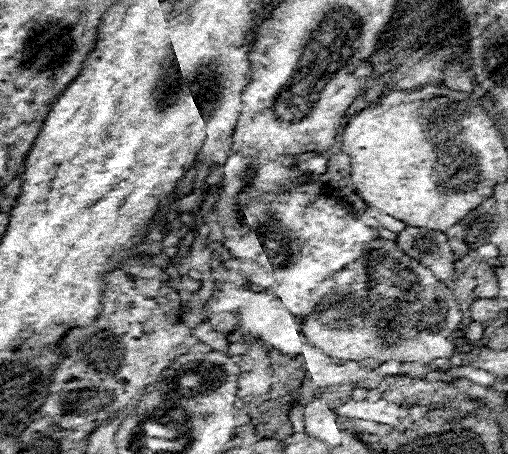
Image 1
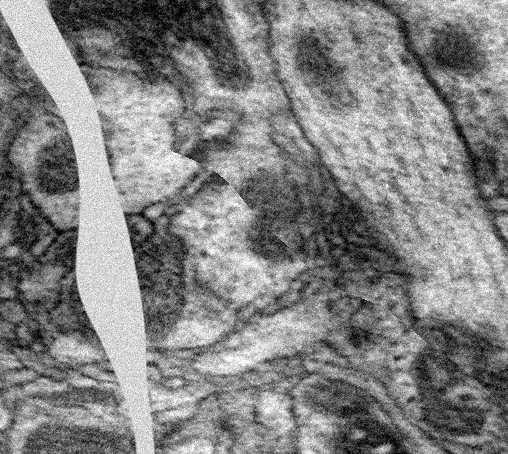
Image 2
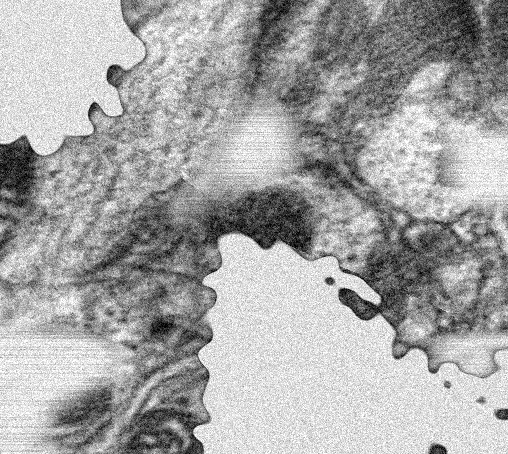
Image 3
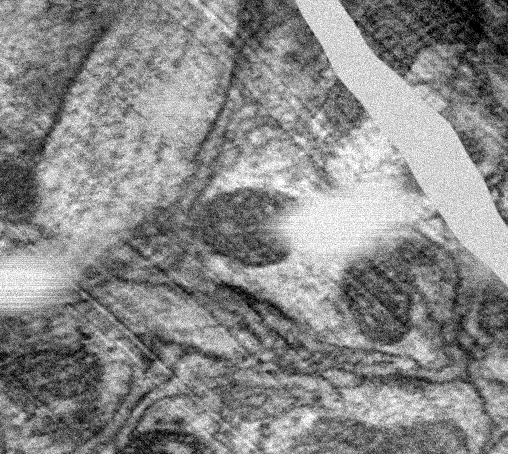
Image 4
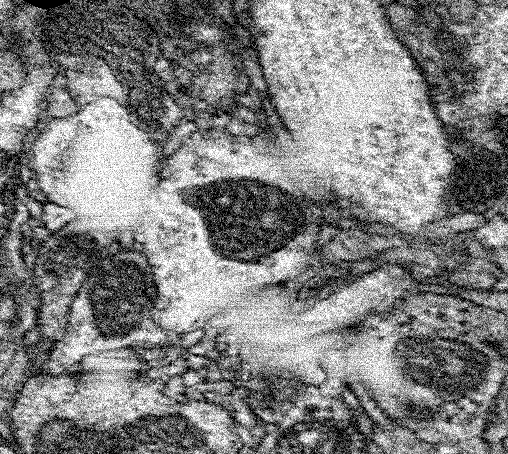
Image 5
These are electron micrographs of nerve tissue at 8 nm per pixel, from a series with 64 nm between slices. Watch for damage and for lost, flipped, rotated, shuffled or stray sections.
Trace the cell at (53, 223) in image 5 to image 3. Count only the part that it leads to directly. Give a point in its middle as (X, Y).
(463, 231)

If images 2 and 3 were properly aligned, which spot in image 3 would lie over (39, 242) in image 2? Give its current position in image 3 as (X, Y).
(467, 233)

